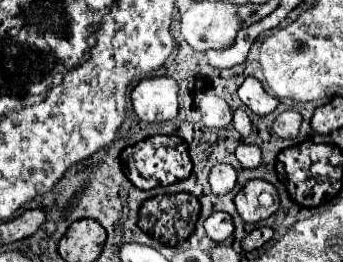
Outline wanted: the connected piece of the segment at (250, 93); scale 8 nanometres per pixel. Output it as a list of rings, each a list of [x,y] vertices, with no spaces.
[[[247,77],[237,93],[239,93],[241,101],[257,115],[269,115],[279,103],[275,97],[265,93],[263,85],[257,79],[253,79],[253,77]]]

